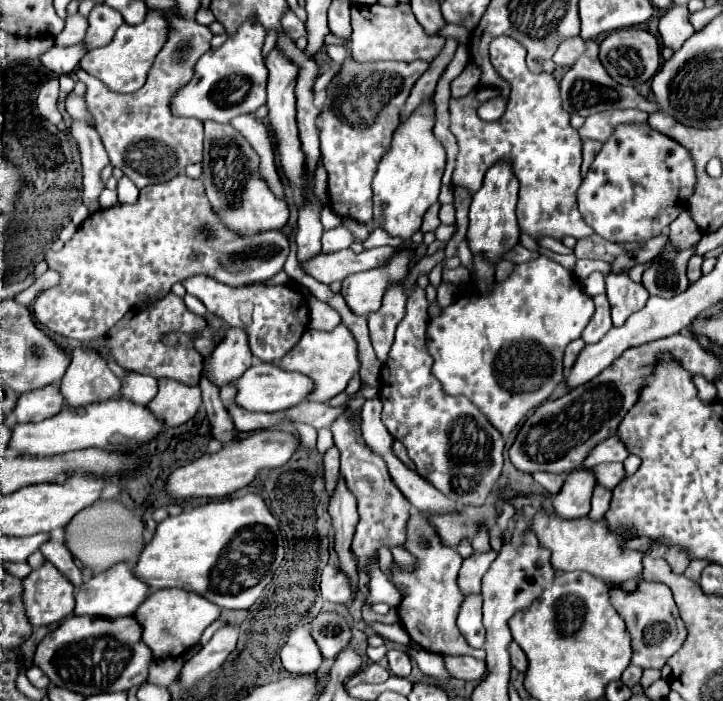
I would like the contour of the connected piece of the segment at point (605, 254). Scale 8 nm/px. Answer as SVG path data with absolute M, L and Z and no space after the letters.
M598 234L578 240L578 244L574 248L576 258L598 258L598 260L604 260L604 262L610 262L612 258L616 258L616 256L620 256L624 252L626 250L622 246L608 242L608 240L600 238Z

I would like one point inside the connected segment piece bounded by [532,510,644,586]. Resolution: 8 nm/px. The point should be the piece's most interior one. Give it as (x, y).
(581, 544)

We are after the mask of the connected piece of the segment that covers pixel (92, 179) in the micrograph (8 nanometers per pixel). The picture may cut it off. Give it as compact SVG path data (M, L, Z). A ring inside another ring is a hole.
M74 120L70 132L72 132L72 138L76 140L76 144L80 148L80 158L82 158L82 172L84 172L82 204L92 214L94 212L92 208L98 202L100 192L104 190L104 182L100 178L100 172L110 160L108 160L108 154L104 150L104 144L102 144L98 132L92 126L88 126L86 122Z

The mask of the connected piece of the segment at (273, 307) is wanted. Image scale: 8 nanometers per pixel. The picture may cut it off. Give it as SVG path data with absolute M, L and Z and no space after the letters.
M196 274L186 278L184 288L196 296L212 314L220 314L228 326L240 326L248 330L252 354L262 362L278 362L300 340L308 326L308 300L294 286L240 286L232 288L218 280Z

